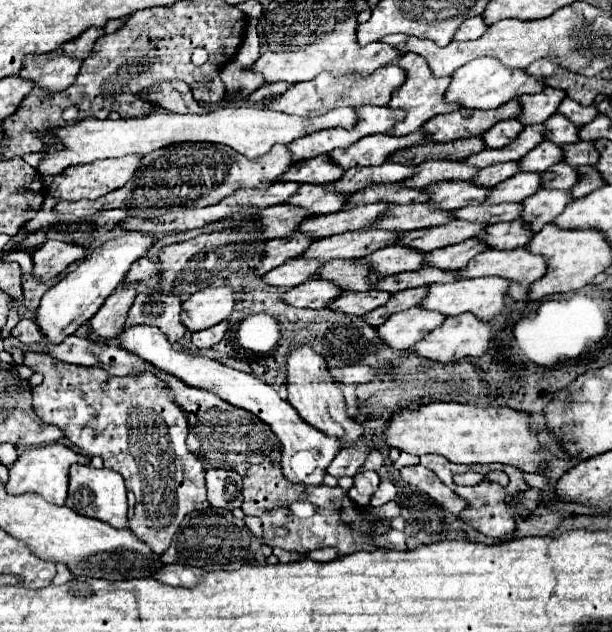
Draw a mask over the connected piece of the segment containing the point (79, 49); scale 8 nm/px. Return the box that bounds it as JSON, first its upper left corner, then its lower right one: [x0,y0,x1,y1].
[62,27,104,59]

